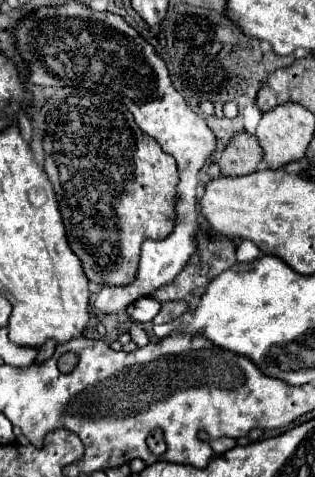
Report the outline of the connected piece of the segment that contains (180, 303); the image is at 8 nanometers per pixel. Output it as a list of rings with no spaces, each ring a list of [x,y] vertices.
[[[177,300],[177,302],[163,302],[159,314],[153,318],[153,324],[165,324],[171,322],[175,318],[179,318],[181,314],[185,314],[189,310],[189,304],[185,300]]]

